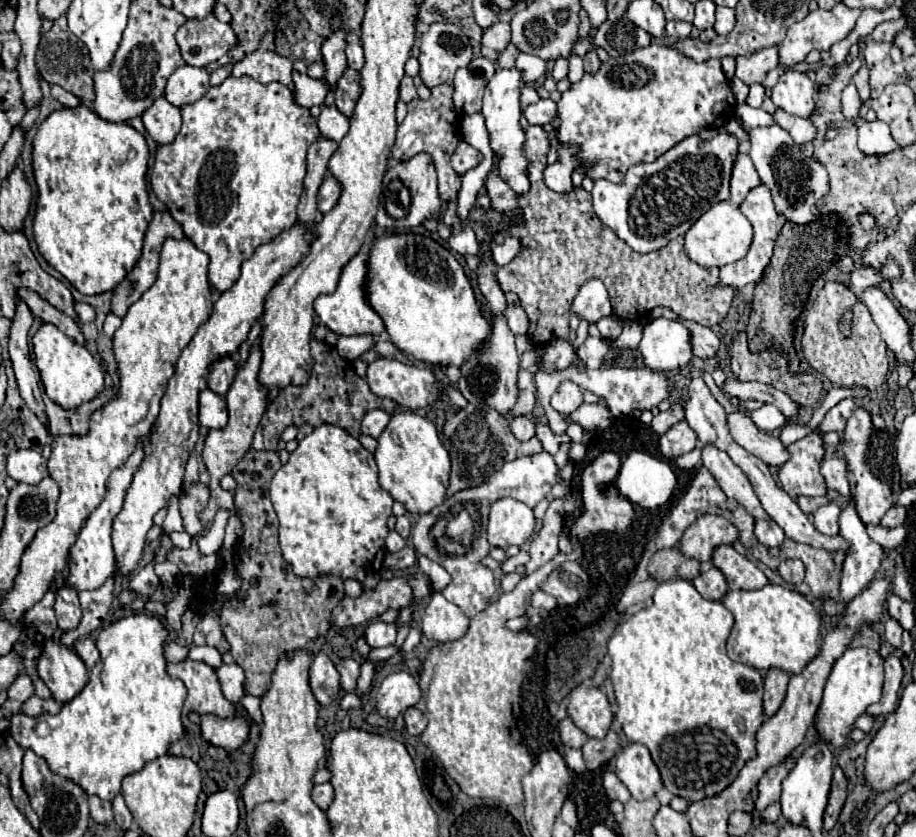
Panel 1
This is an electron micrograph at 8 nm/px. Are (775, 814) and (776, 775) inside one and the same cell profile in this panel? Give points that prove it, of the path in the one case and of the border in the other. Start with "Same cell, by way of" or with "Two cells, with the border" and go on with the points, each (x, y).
Two cells, with the border (754, 811), (762, 812), (763, 810), (766, 810), (771, 804), (780, 801)

